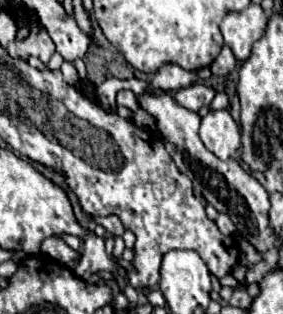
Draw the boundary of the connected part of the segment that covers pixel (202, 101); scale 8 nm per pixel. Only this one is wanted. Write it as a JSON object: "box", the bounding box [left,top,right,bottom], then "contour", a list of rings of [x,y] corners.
{"box":[173,84,215,110],"contour":[[[191,84],[191,86],[187,86],[187,88],[177,90],[177,92],[173,94],[173,98],[175,98],[181,106],[185,106],[187,110],[199,110],[199,108],[207,106],[207,104],[213,100],[215,94],[215,90],[209,88],[209,86]]]}

